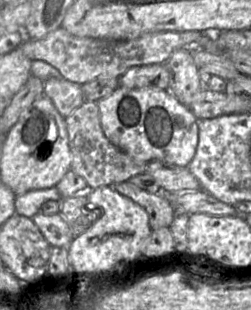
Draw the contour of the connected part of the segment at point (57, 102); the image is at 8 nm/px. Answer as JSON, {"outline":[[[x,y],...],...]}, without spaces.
{"outline":[[[53,77],[45,80],[44,95],[65,119],[85,103],[81,85],[65,78]]]}

